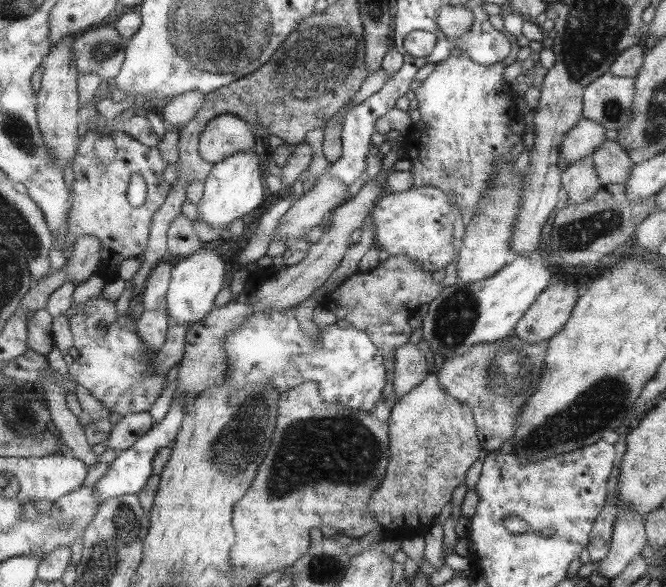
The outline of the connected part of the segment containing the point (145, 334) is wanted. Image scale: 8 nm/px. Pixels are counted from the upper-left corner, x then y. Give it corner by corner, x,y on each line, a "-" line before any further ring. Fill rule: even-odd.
160,306
158,310
144,311
140,319
136,319
138,336
148,346
148,350
156,353
161,350
172,322
176,320
168,314
166,306

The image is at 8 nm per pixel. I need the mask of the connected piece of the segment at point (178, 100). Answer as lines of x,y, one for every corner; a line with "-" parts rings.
186,92
180,96
175,96
162,108
162,118
167,129
179,130
184,127
194,116
202,103
204,103
202,92

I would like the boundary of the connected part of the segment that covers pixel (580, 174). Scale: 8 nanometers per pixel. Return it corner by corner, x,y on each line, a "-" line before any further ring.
592,155
568,165
562,172
561,185
571,203
588,202
602,186

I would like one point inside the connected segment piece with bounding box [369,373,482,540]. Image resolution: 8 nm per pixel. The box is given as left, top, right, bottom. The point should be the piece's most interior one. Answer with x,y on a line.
433,440

